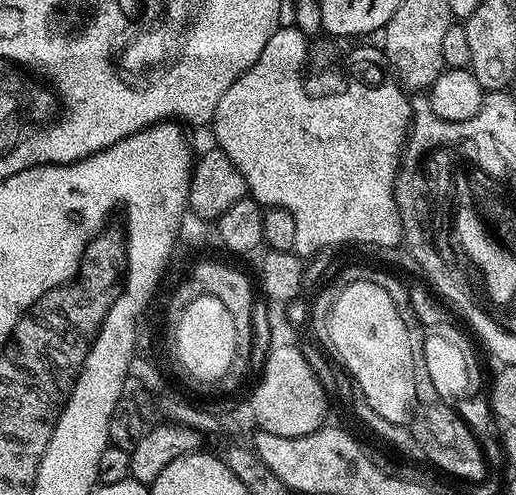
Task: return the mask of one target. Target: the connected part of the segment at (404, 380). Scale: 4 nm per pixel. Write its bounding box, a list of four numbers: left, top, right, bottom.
[328,280,416,426]

